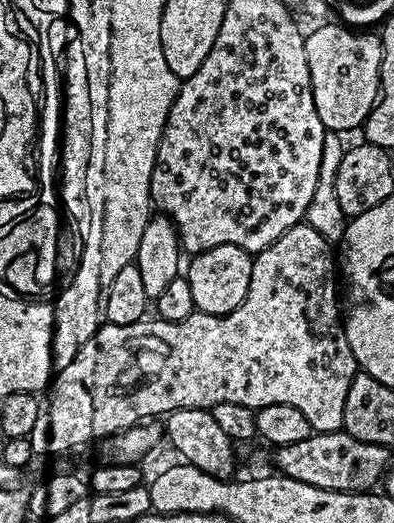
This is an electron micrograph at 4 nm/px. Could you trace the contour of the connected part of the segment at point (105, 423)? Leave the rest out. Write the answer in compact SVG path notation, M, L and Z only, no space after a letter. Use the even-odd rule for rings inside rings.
M302 223L291 227L283 235L279 235L279 239L275 239L275 243L271 243L271 247L267 247L259 254L253 257L253 266L251 267L251 287L247 287L247 295L243 299L243 303L239 303L239 307L235 307L235 311L230 313L224 313L223 315L211 315L210 313L198 313L194 312L187 319L182 321L163 321L160 319L146 319L143 321L136 321L135 323L127 323L126 325L111 325L108 323L102 324L98 328L95 335L89 336L87 343L81 345L81 350L75 355L75 359L71 359L65 362L59 372L54 376L51 382L51 388L48 390L49 401L44 402L39 419L35 422L35 428L32 429L29 441L33 448L34 454L40 455L41 453L45 457L53 457L56 453L65 453L68 449L77 449L80 445L89 445L92 441L100 442L102 439L108 439L115 433L121 433L124 429L129 429L132 425L140 425L148 422L150 419L161 419L170 413L174 413L177 409L207 409L212 411L219 403L243 403L243 407L251 407L252 409L262 409L267 407L271 403L287 403L291 407L296 407L298 411L303 411L303 415L307 415L307 423L311 423L311 427L318 433L335 433L338 432L343 426L343 403L347 403L347 391L351 387L354 377L359 372L359 366L355 355L351 351L351 343L347 343L347 335L345 334L345 326L343 324L343 305L337 302L337 273L339 277L339 265L333 262L333 249L334 246L323 235L315 229L315 227Z

